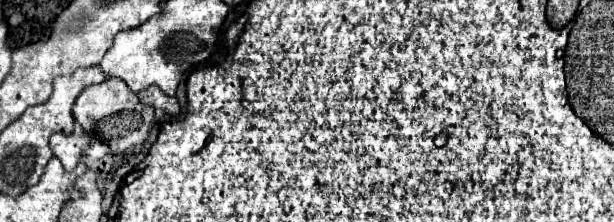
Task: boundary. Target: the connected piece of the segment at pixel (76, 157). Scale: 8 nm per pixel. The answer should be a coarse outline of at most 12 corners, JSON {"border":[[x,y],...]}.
{"border":[[86,131],[50,137],[54,157],[72,171],[96,137]]}

